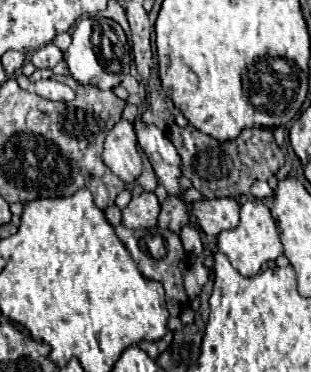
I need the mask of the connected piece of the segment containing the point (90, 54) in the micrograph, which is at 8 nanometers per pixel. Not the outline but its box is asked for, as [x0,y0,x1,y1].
[64,18,124,90]

